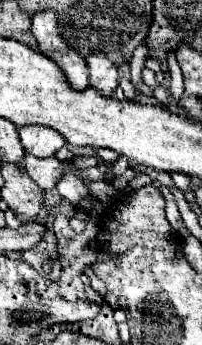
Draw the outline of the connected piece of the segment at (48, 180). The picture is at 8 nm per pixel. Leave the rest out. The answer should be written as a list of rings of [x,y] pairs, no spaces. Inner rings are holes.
[[[26,154],[24,168],[26,168],[28,176],[44,190],[52,190],[56,186],[56,182],[62,178],[62,172],[64,172],[64,164],[54,156],[42,160],[42,158]]]

